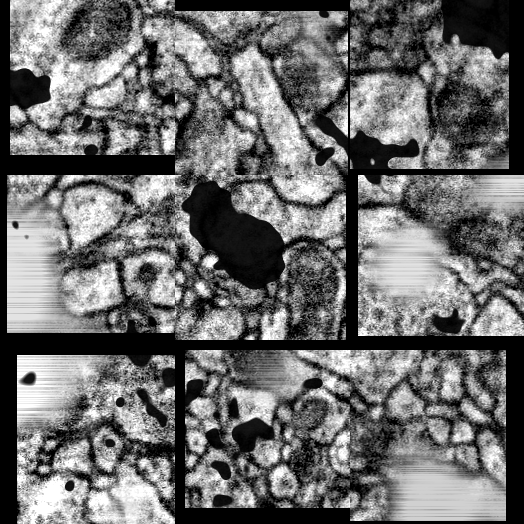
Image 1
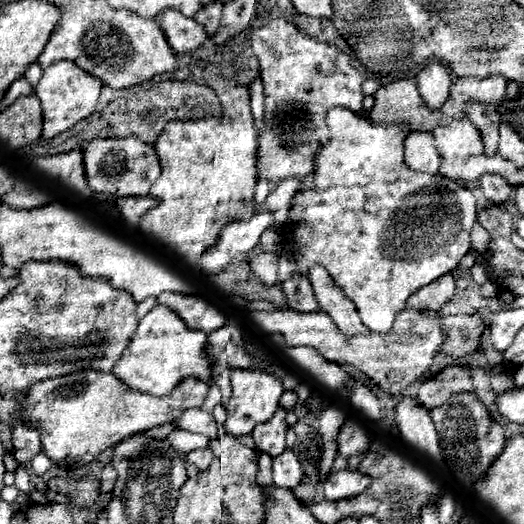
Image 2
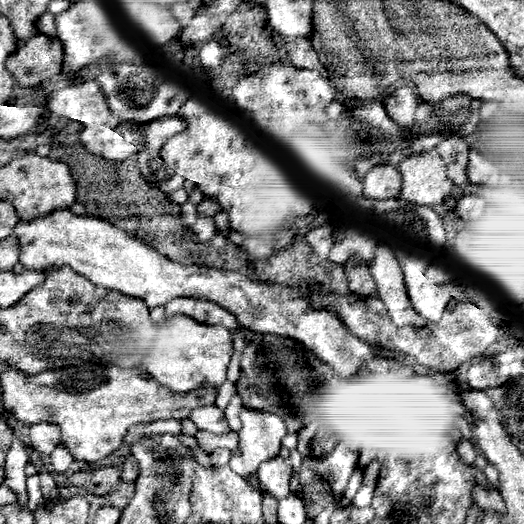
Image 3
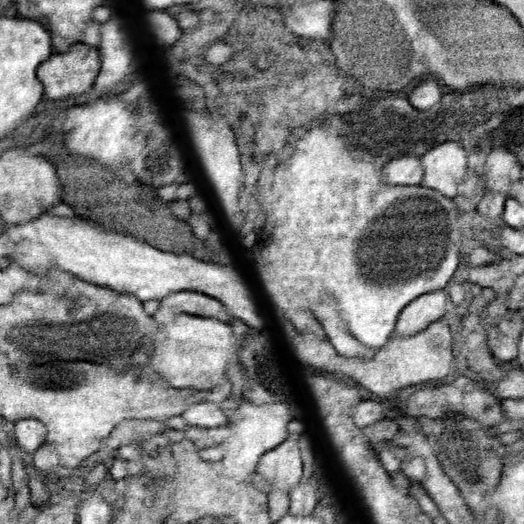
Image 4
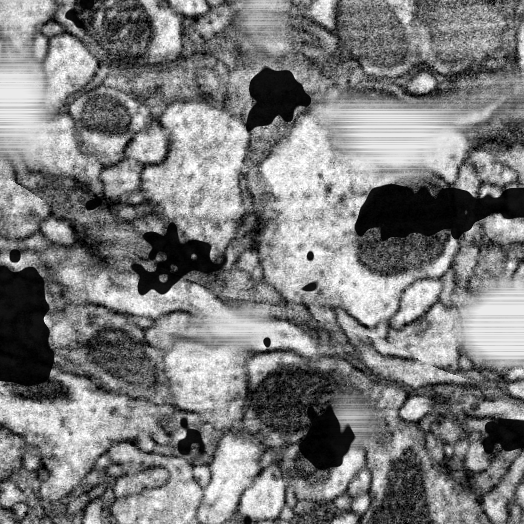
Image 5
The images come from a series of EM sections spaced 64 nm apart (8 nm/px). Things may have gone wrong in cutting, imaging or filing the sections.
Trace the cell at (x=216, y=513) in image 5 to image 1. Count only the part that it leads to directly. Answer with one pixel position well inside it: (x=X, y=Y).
(x=252, y=408)

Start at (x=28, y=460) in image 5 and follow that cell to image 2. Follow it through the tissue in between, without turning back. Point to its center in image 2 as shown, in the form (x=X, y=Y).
(x=26, y=443)

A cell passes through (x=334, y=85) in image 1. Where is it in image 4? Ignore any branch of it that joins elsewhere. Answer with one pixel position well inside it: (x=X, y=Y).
(x=460, y=443)

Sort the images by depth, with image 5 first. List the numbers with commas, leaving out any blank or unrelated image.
5, 4, 3, 2, 1

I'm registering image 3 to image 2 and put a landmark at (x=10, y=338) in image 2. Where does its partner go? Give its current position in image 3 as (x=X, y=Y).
(x=25, y=333)

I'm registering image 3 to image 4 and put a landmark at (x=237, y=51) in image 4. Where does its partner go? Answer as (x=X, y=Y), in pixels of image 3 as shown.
(x=229, y=54)

